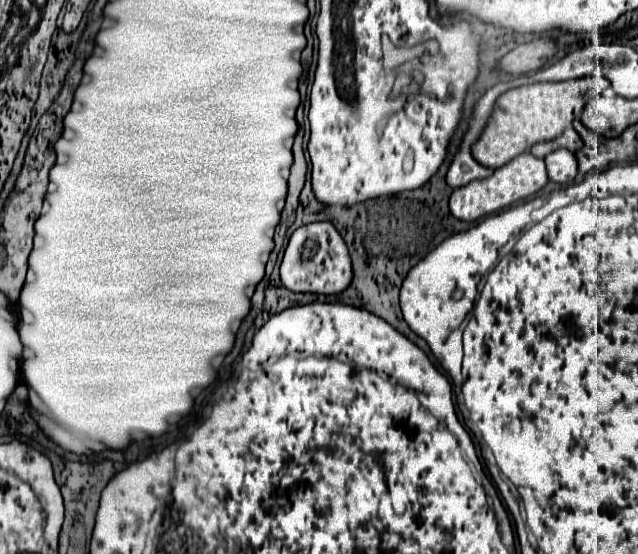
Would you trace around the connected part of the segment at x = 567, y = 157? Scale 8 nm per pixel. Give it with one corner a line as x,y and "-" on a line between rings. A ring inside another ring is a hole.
558,149
546,155
544,163
548,169
550,181
556,181
556,183
572,183
578,173
576,155
572,155
568,149

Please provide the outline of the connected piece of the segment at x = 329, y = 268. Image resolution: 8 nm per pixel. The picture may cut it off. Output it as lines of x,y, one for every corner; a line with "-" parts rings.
310,223
298,227
286,247
282,265
280,265
280,281
292,293
316,293
316,295
336,295
350,287
352,281
352,261
342,241
342,235
334,229
332,223

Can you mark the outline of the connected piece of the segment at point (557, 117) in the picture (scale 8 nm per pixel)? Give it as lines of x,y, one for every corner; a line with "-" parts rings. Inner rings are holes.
570,79
570,81
544,81
544,83
530,83
506,91
496,101
496,111
486,125
486,133
480,135
480,141
472,147
472,155
484,167
498,169
518,157
524,151
530,151
532,145
542,141
552,141
560,137
568,125
582,113
586,105
586,93
590,91
586,79

